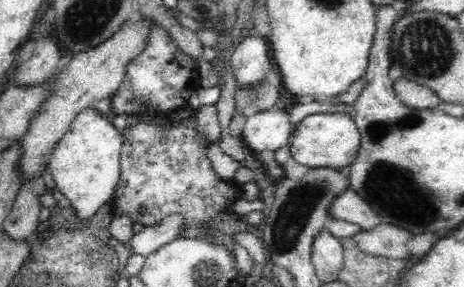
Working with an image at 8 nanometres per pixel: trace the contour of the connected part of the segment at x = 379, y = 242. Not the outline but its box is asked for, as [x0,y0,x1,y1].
[351,223,412,260]

